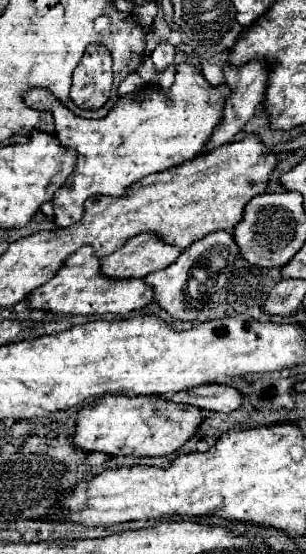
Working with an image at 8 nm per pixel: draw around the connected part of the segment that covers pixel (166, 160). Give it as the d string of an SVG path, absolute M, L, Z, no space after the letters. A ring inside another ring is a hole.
M191 61L179 63L175 81L169 89L163 87L141 87L133 93L127 93L117 99L115 107L103 117L103 119L83 119L77 117L73 111L69 111L61 101L49 93L45 87L31 87L23 93L23 101L31 109L41 109L41 111L51 111L55 117L55 133L59 135L59 141L63 147L73 147L77 149L77 165L75 171L69 179L69 185L65 183L53 197L53 207L55 207L55 223L57 227L69 227L77 223L83 217L83 203L91 195L115 195L121 197L127 193L127 189L147 177L149 173L159 173L169 167L175 167L177 163L183 163L185 159L191 159L193 155L199 155L205 145L209 143L215 127L223 119L223 109L225 109L225 99L229 97L229 87L227 83L221 85L211 85L201 71Z

